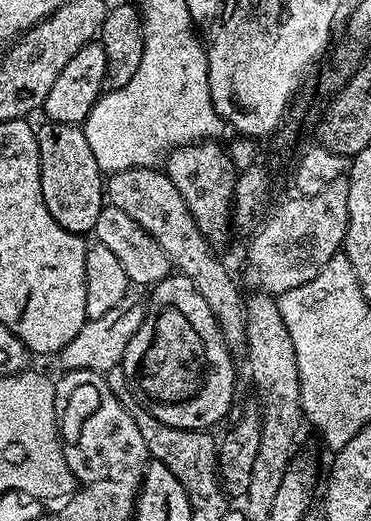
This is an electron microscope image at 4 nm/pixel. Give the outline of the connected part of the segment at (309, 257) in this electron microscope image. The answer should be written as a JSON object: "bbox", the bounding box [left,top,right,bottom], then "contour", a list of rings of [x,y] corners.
{"bbox":[247,179,348,295],"contour":[[[340,179],[329,183],[325,191],[317,191],[312,197],[300,197],[291,195],[284,205],[279,205],[275,210],[270,210],[271,218],[258,226],[255,238],[247,249],[247,261],[251,264],[251,273],[255,281],[260,285],[262,292],[267,295],[278,295],[285,291],[293,291],[293,287],[301,287],[309,283],[333,259],[333,255],[343,248],[345,231],[347,230],[348,191],[346,180]]]}

